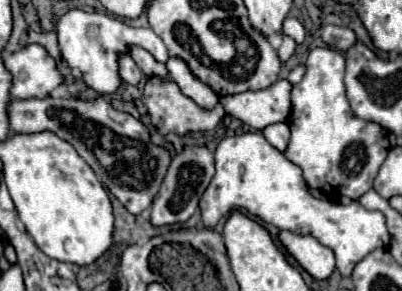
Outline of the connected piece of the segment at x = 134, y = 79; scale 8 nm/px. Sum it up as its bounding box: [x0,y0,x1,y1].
[119,55,143,85]

